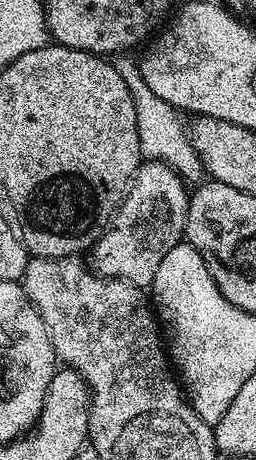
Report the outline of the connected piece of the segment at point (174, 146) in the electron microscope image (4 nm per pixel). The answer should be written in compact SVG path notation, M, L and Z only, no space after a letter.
M121 52L111 59L111 64L118 72L118 76L122 76L122 80L126 80L126 88L130 88L132 93L141 155L154 162L167 163L185 180L201 177L200 157L194 152L192 140L185 123L184 126L180 123L181 115L175 106L166 104L166 100L162 100L162 96L154 96L154 92L150 92L150 88L140 71L140 62L128 57L132 56Z

